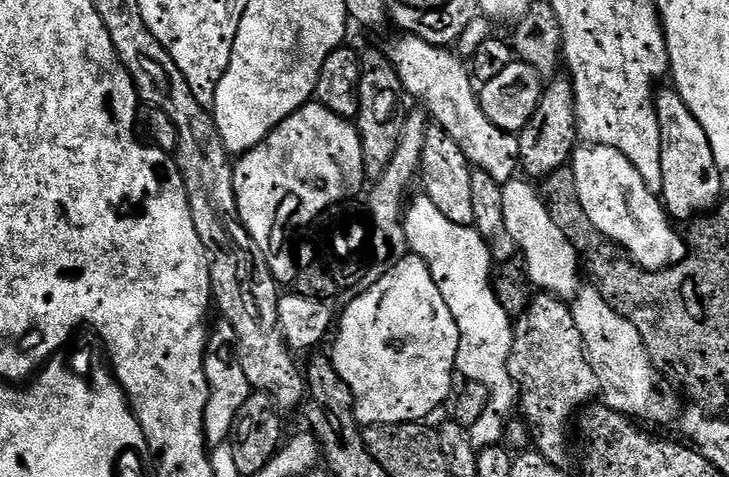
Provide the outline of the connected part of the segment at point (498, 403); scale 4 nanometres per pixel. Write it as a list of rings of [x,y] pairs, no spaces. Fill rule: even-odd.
[[[417,194],[404,210],[404,244],[411,255],[428,263],[430,274],[458,322],[458,354],[456,372],[464,375],[465,381],[473,380],[488,391],[486,414],[468,429],[472,445],[489,448],[500,444],[506,436],[506,418],[513,415],[518,404],[518,389],[508,373],[508,355],[512,349],[514,320],[502,310],[492,289],[494,267],[493,249],[487,240],[482,239],[475,227],[450,222],[434,202],[423,194]]]

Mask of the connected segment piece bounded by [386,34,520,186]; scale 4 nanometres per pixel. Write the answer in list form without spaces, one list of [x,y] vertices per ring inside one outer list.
[[[400,34],[397,37],[397,40],[386,48],[386,55],[394,66],[405,93],[425,104],[423,107],[427,115],[436,119],[433,120],[435,127],[444,128],[446,134],[450,134],[450,138],[458,142],[458,150],[466,154],[475,171],[484,172],[501,186],[507,184],[518,172],[519,135],[503,132],[497,124],[490,122],[490,118],[486,118],[480,108],[477,85],[465,61],[455,51],[431,44],[417,36]]]

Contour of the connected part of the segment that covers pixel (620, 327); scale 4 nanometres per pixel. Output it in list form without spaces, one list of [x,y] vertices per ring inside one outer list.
[[[591,286],[577,287],[575,296],[571,297],[570,307],[574,326],[578,326],[578,334],[582,334],[588,364],[594,370],[594,378],[598,378],[600,383],[599,395],[602,397],[603,403],[607,404],[609,408],[613,408],[614,411],[621,412],[623,416],[635,418],[637,421],[653,420],[656,424],[674,423],[680,416],[680,404],[670,393],[660,389],[660,384],[656,381],[657,365],[653,364],[648,357],[648,351],[638,330],[634,330],[634,326],[630,326],[630,322],[626,322],[626,318],[622,318],[622,314],[615,312],[606,302],[606,298],[602,298],[602,294],[598,294],[596,289]]]

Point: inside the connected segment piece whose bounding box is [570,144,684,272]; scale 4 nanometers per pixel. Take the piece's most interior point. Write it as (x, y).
(621, 206)

